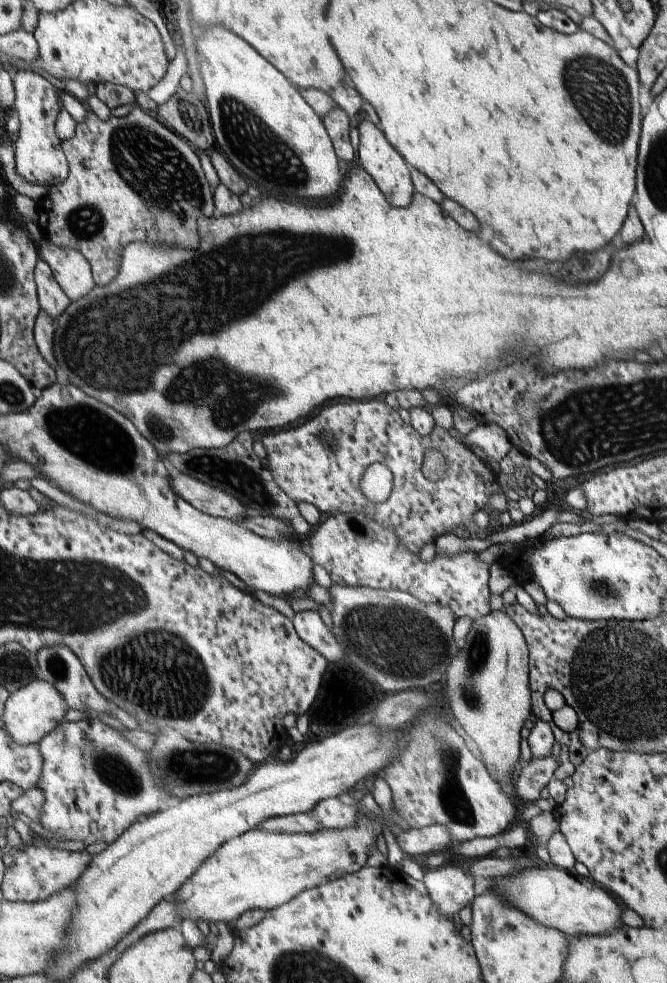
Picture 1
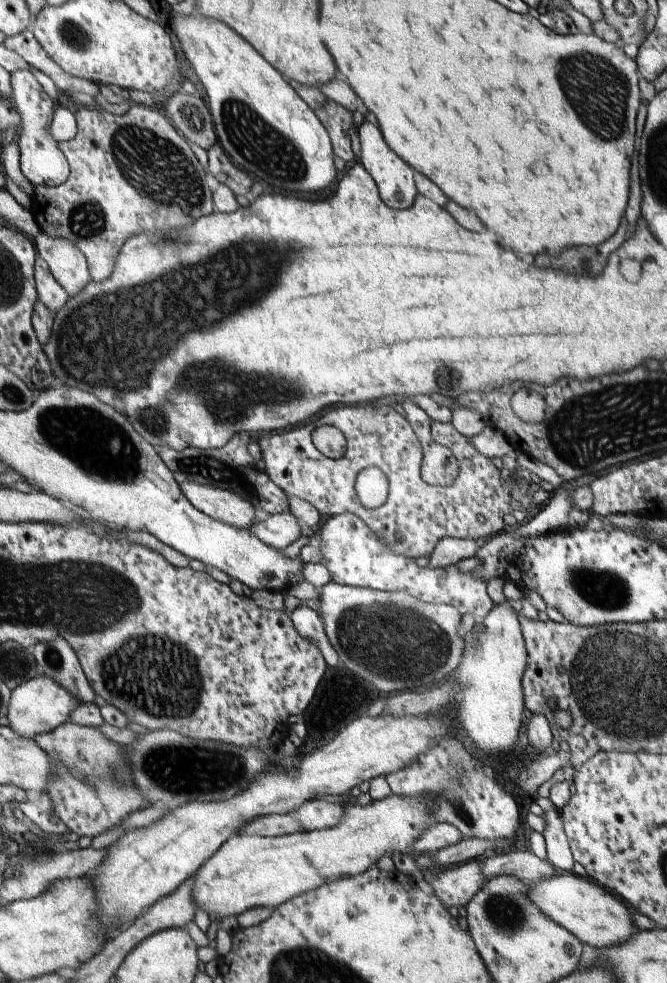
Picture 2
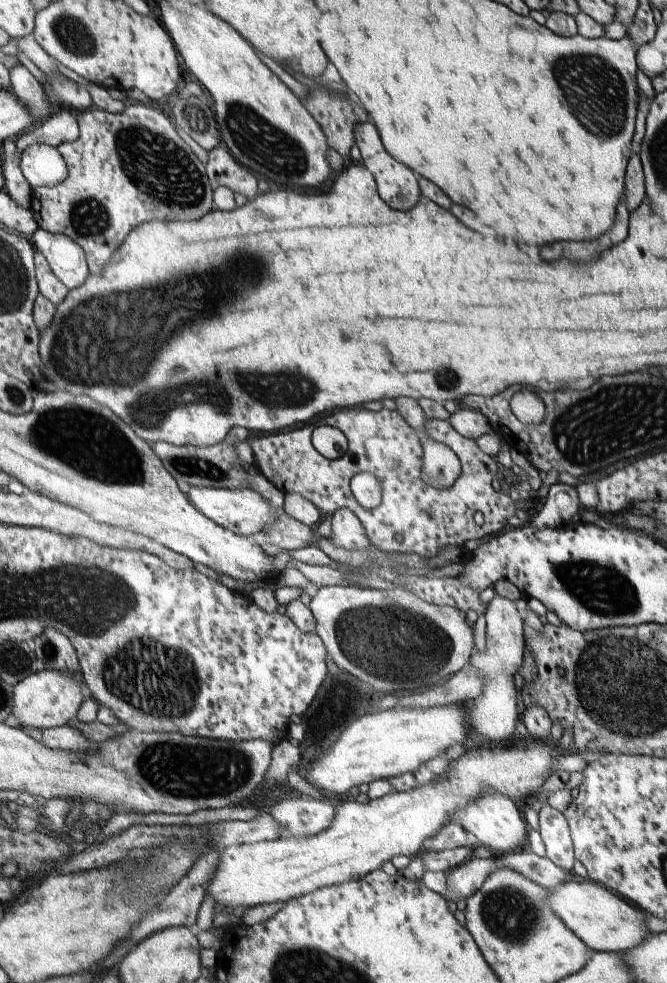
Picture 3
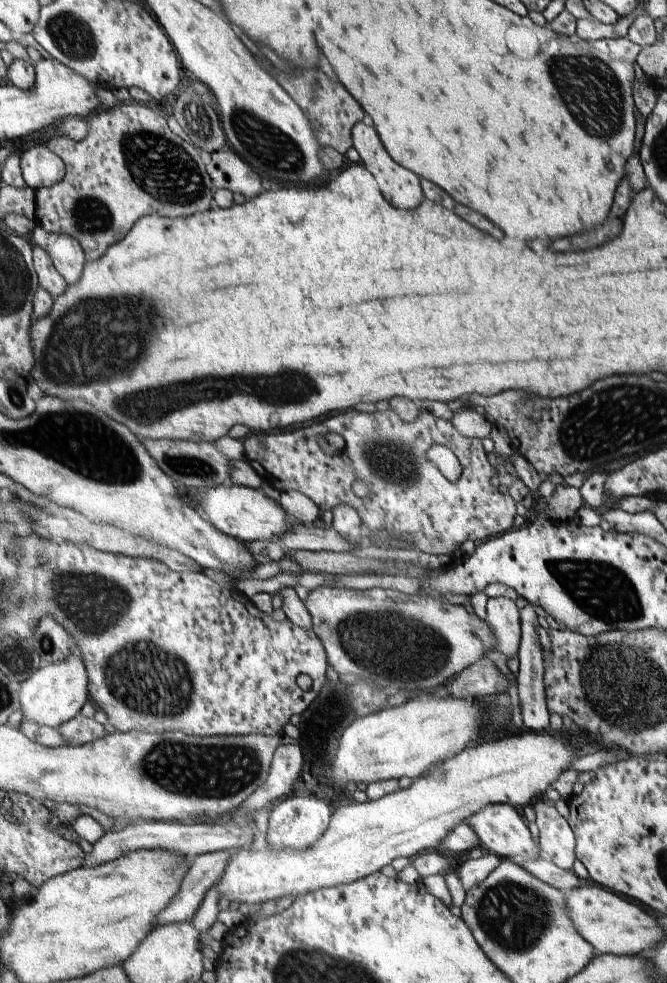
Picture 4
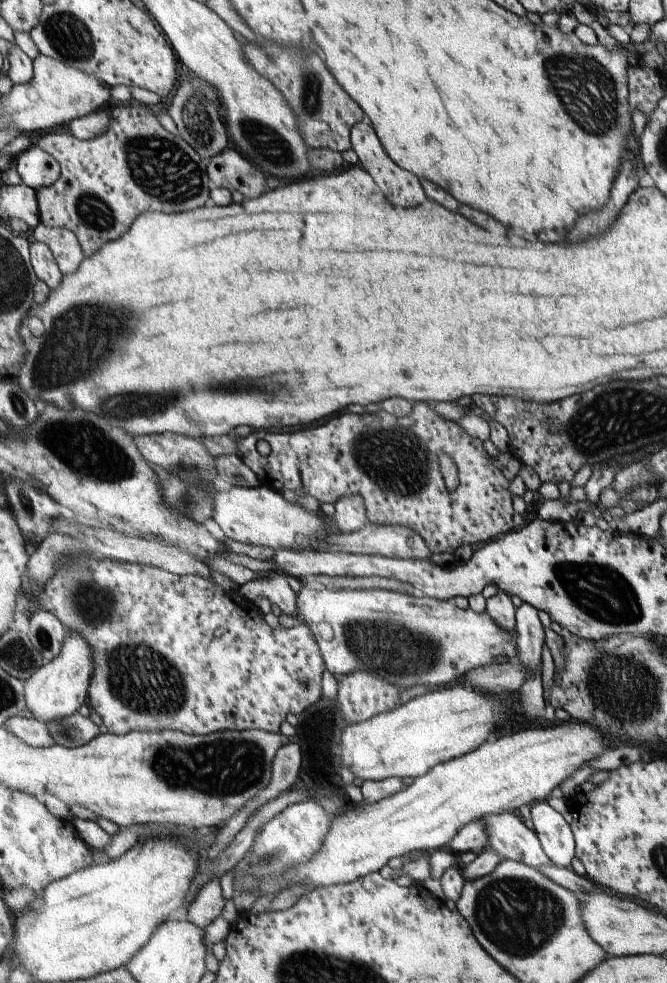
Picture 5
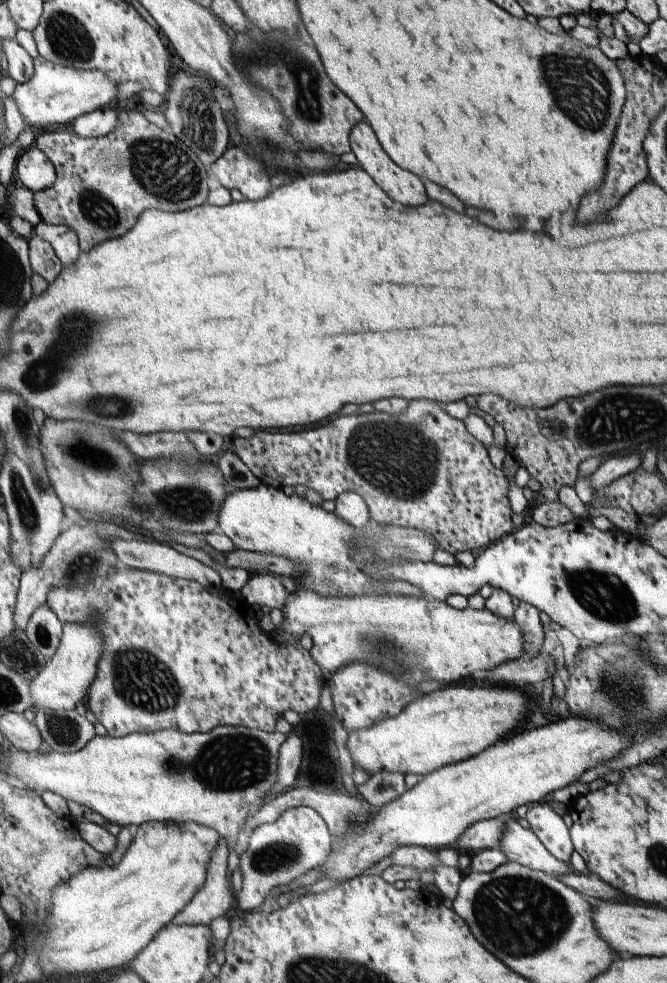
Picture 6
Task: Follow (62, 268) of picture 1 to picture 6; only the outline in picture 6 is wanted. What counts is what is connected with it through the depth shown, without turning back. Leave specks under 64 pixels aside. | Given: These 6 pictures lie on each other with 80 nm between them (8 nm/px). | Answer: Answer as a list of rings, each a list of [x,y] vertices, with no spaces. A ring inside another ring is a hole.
[[[41,220],[33,228],[33,232],[52,245],[64,267],[75,264],[79,258],[81,253],[79,236],[69,226],[49,225]]]

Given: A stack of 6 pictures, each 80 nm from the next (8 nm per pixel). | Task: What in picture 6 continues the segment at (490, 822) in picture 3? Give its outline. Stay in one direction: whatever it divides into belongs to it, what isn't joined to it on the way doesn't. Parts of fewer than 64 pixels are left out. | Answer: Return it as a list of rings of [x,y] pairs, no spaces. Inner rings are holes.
[[[506,817],[506,826],[501,834],[499,847],[509,861],[519,862],[528,868],[542,871],[553,877],[561,877],[573,871],[569,863],[565,863],[544,846],[543,841],[532,832],[522,828],[518,821]]]

